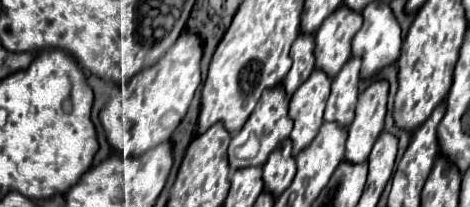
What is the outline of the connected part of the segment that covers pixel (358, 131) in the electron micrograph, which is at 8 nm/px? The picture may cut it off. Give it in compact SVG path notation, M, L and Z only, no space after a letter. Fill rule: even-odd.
M375 80L359 94L355 120L347 128L349 138L345 148L347 150L345 160L353 164L367 160L375 138L383 130L387 92L389 92L387 80Z

